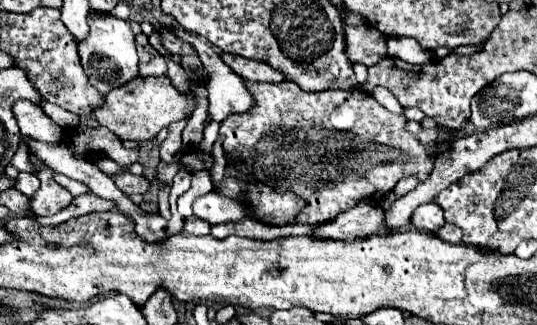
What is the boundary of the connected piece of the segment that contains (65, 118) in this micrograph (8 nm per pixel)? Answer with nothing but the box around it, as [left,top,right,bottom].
[40,102,78,128]

